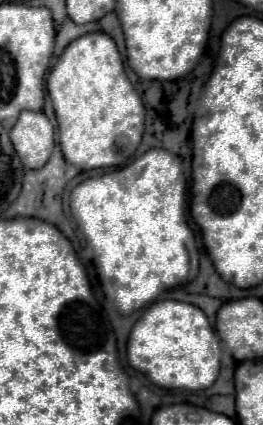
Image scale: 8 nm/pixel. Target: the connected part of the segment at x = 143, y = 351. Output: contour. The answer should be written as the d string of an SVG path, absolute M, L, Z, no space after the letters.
M178 300L154 302L134 324L128 338L128 364L164 388L210 388L220 372L220 356L220 338L206 314L198 306Z

